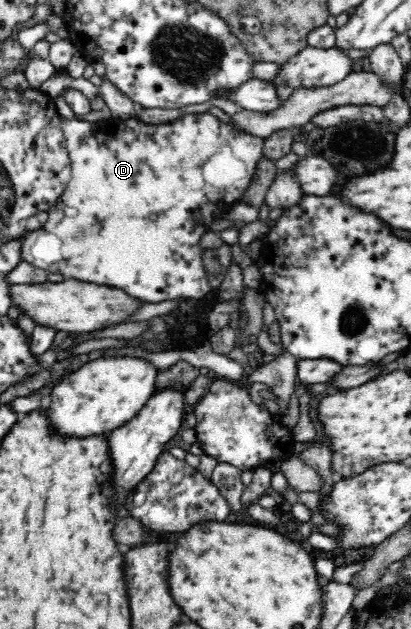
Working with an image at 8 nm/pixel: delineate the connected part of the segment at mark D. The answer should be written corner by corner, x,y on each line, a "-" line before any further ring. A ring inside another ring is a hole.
209,113
189,115
185,114
183,117
175,120
174,122
159,125
146,124
140,120
135,120
133,117
131,119
123,120
116,120
115,118
112,118
110,120
102,121
101,123
87,122
79,118
71,118
71,120
62,118
61,128
66,140
66,147
70,158
71,180
69,180
67,188
65,188
61,198
59,198
59,202
55,206
52,206
51,210
48,210
47,222
40,229
29,231
23,236
23,239
21,240
21,260
29,262
29,264
35,267
52,272
53,274
62,274
65,278
74,278
83,282
92,282
98,285
112,286
123,289
127,294
137,299
141,299
143,302
163,302
163,300
183,300
187,298
194,298
198,300
204,299
206,294
211,291
211,287
208,281
206,270
204,269
203,259
201,258
202,252
204,250
199,247
199,242
201,242
201,239
197,240
197,226
203,226
203,228
207,228
207,216
211,216
211,212
212,214
219,214
221,210
225,212
225,208
227,208
229,204
233,204
233,202
237,203
239,200
241,200
241,198
243,198
243,194
245,194
245,191
247,188
249,188
249,184
251,184
251,181
253,180
253,176
255,176
255,169
257,168
258,162
263,156
264,138
256,137
243,131
237,131
233,125
225,124
225,122
221,122
219,118
216,118

